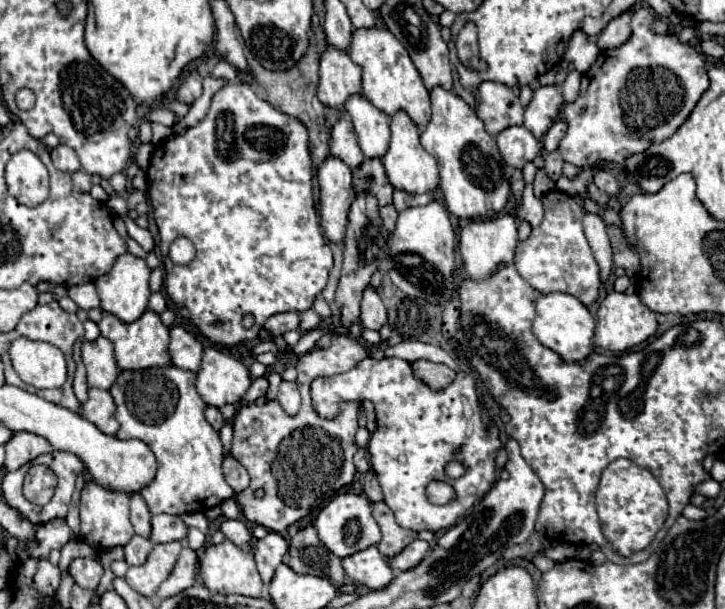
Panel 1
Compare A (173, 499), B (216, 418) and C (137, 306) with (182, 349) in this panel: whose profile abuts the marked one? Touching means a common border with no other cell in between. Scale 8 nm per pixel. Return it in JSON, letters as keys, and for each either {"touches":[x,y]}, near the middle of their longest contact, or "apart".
{"A":{"touches":[182,369]},"B":"apart","C":"apart"}

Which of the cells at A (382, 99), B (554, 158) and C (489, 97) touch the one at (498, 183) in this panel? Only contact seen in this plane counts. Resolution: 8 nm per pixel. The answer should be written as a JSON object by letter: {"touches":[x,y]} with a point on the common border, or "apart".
{"A":{"touches":[430,110]},"B":"apart","C":{"touches":[484,124]}}

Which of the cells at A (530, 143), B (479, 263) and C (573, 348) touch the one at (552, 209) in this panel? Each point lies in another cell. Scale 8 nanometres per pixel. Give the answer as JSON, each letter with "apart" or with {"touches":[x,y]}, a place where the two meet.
{"A":"apart","B":{"touches":[515,251]},"C":{"touches":[568,294]}}

